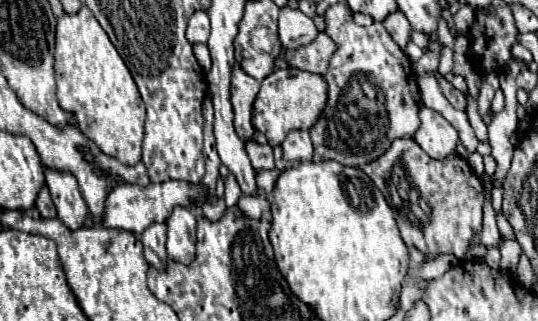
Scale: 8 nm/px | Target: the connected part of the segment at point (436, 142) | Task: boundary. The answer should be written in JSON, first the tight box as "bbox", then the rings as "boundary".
{"bbox":[414,107,460,159],"boundary":[[[422,107],[420,109],[420,129],[414,135],[414,141],[422,147],[422,151],[432,159],[446,159],[456,151],[460,143],[458,131],[436,111]]]}

